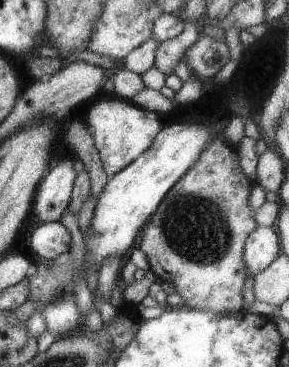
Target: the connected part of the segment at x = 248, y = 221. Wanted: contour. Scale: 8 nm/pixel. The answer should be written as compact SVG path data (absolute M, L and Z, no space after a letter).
M213 139L195 163L183 173L183 177L165 193L159 205L153 210L143 229L143 237L138 249L143 251L148 267L158 281L165 281L175 287L183 307L189 309L211 309L219 315L229 315L241 310L242 288L245 280L245 263L241 261L241 251L246 237L255 229L255 210L247 203L253 183L245 177L234 147L224 139Z

